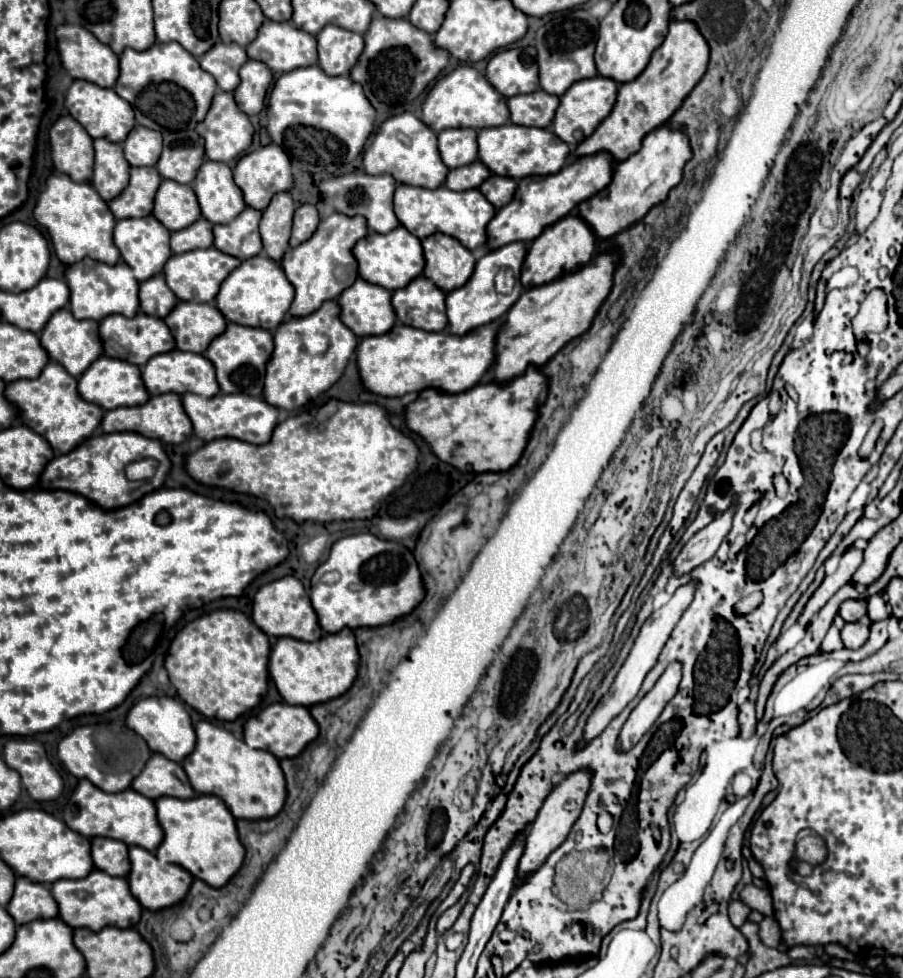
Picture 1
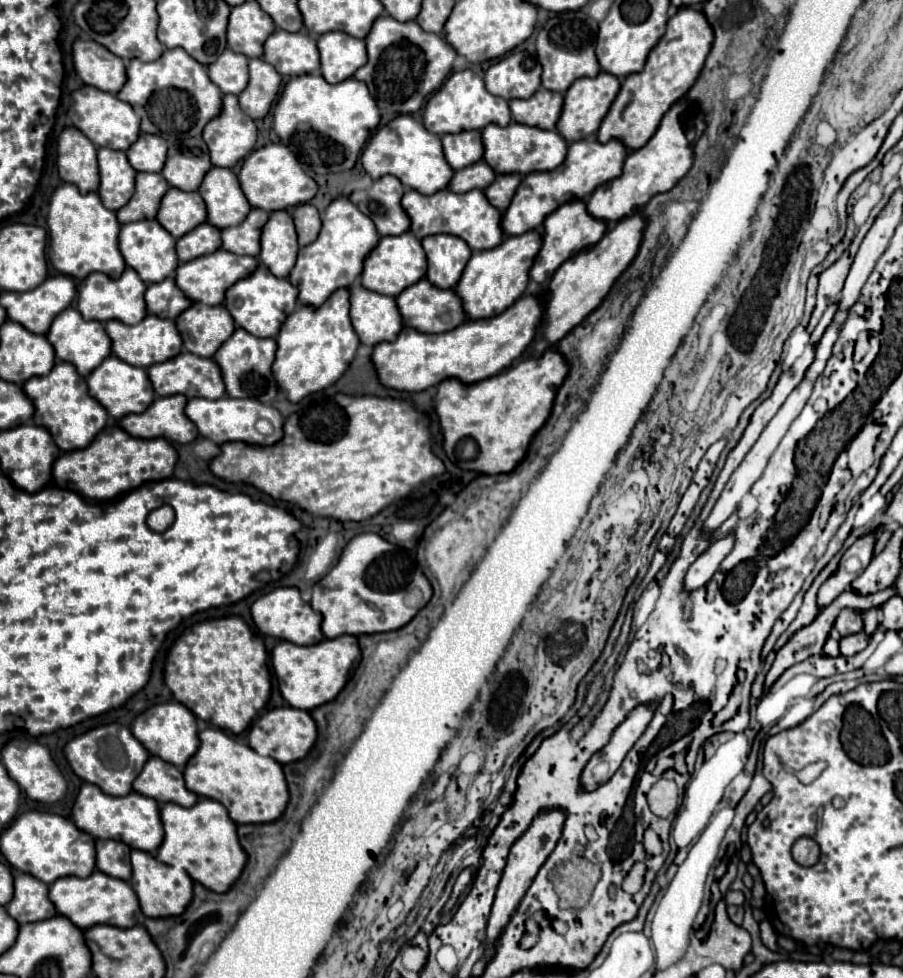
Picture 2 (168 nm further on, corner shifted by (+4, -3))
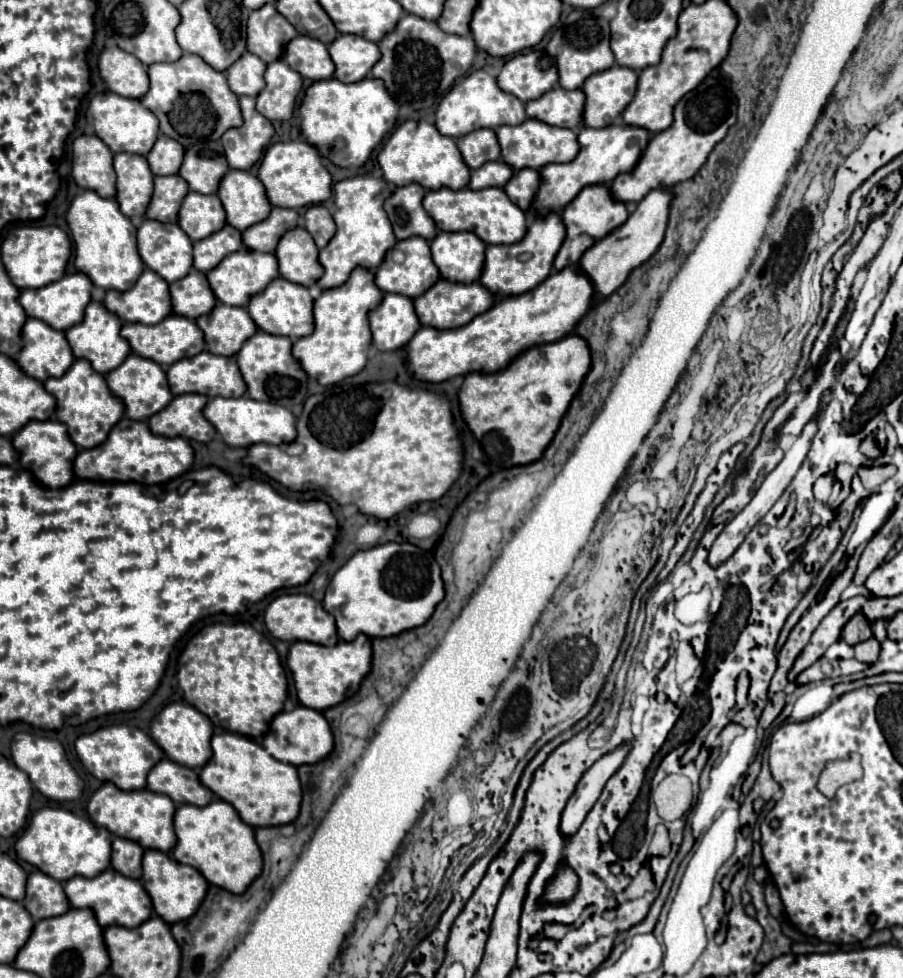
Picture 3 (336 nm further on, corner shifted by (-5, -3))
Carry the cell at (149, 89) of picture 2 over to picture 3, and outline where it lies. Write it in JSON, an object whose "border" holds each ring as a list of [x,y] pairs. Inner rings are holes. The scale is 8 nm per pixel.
{"border":[[[184,54],[180,60],[172,64],[150,64],[148,78],[150,78],[150,90],[140,98],[142,106],[146,106],[156,114],[156,118],[160,120],[160,132],[178,140],[186,150],[188,146],[192,146],[192,142],[218,142],[224,130],[240,126],[242,122],[238,96],[228,88],[226,74],[214,70],[196,54]]]}

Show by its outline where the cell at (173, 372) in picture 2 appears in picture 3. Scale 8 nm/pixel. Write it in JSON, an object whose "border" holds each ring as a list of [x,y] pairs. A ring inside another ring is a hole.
{"border":[[[200,352],[192,358],[182,358],[178,362],[174,362],[168,372],[168,386],[170,392],[174,396],[178,394],[186,394],[186,392],[196,392],[196,394],[204,394],[208,398],[214,396],[222,396],[222,398],[238,398],[246,392],[246,384],[242,380],[242,374],[238,370],[238,364],[234,364],[234,358],[226,358],[226,356],[216,356],[210,352]],[[234,372],[236,372],[236,380],[234,380]]]}

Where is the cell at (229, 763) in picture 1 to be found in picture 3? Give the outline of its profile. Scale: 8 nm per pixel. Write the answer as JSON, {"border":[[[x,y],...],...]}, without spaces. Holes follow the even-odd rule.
{"border":[[[234,732],[212,736],[212,758],[202,766],[200,782],[220,800],[232,804],[248,826],[290,824],[300,812],[302,788],[296,768],[278,762],[260,744]]]}

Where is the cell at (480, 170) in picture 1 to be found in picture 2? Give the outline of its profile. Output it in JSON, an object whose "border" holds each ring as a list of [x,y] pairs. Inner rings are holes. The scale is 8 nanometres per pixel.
{"border":[[[481,160],[477,164],[457,170],[449,188],[453,192],[469,192],[473,188],[485,190],[493,180],[495,180],[495,170],[491,170],[491,166],[487,166],[487,162]]]}

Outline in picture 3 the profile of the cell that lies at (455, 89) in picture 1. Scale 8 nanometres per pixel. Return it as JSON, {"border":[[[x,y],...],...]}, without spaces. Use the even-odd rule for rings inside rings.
{"border":[[[474,70],[468,76],[460,78],[436,108],[436,128],[440,130],[440,134],[452,138],[460,138],[478,128],[494,130],[502,124],[520,124],[524,120],[524,102],[520,102],[516,96],[508,92],[502,92],[496,84],[496,78],[486,74],[484,70]]]}

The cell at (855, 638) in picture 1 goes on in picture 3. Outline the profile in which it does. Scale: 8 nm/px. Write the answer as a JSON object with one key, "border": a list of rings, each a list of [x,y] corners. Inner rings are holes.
{"border":[[[868,638],[864,642],[858,642],[854,646],[854,652],[856,652],[856,658],[860,662],[866,662],[866,664],[872,664],[876,658],[878,658],[878,652],[880,652],[880,642],[876,638]]]}

